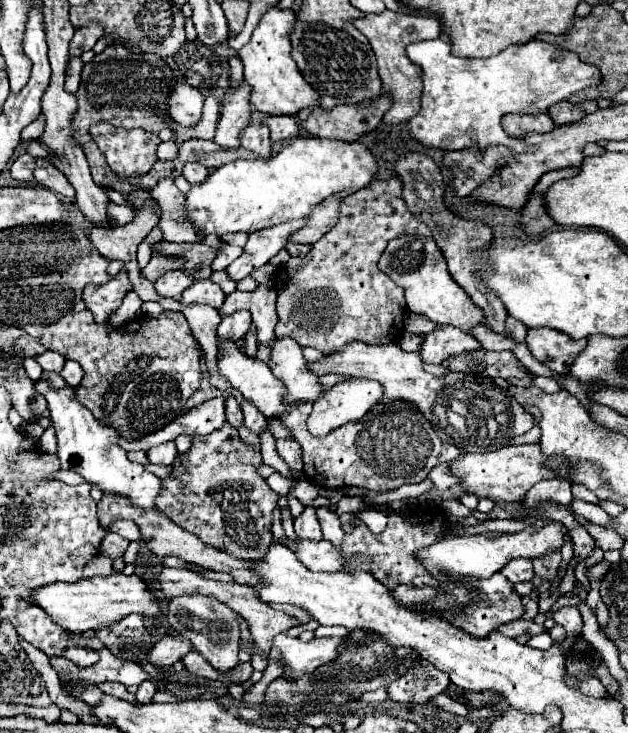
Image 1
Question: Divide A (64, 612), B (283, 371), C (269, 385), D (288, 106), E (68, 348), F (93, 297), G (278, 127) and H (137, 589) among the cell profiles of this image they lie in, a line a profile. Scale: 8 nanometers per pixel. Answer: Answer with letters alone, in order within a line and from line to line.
A H
B
C
D
E
F
G

